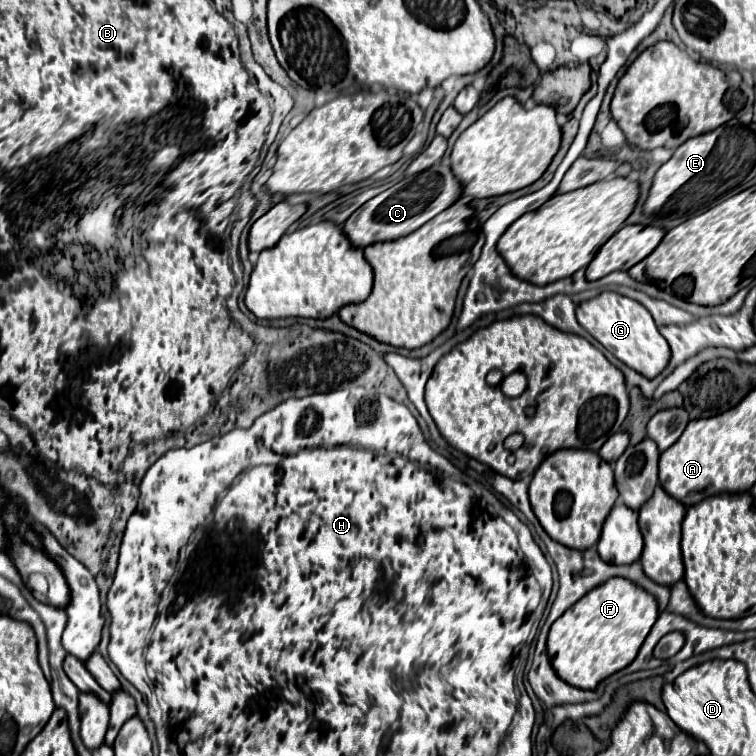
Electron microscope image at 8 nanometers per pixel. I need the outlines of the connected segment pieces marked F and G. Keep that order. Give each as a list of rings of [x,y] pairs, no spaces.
[[[611,578],[603,584],[599,584],[597,588],[587,592],[587,596],[583,596],[583,600],[579,600],[575,606],[571,606],[549,630],[547,650],[549,650],[549,658],[551,658],[551,664],[557,672],[557,676],[563,678],[565,682],[569,682],[571,686],[593,690],[603,678],[611,676],[613,672],[625,668],[627,664],[631,664],[635,660],[635,656],[637,656],[643,640],[651,632],[651,626],[655,624],[657,616],[659,616],[659,608],[655,604],[655,596],[651,596],[649,592],[643,592],[639,588],[639,584],[631,584],[631,580],[623,580],[623,578]]]
[[[603,292],[591,300],[585,300],[577,308],[579,324],[599,340],[613,356],[625,362],[629,368],[641,372],[647,378],[655,378],[665,366],[671,356],[667,348],[667,340],[663,340],[661,332],[649,310],[633,298],[627,298],[617,292]]]

